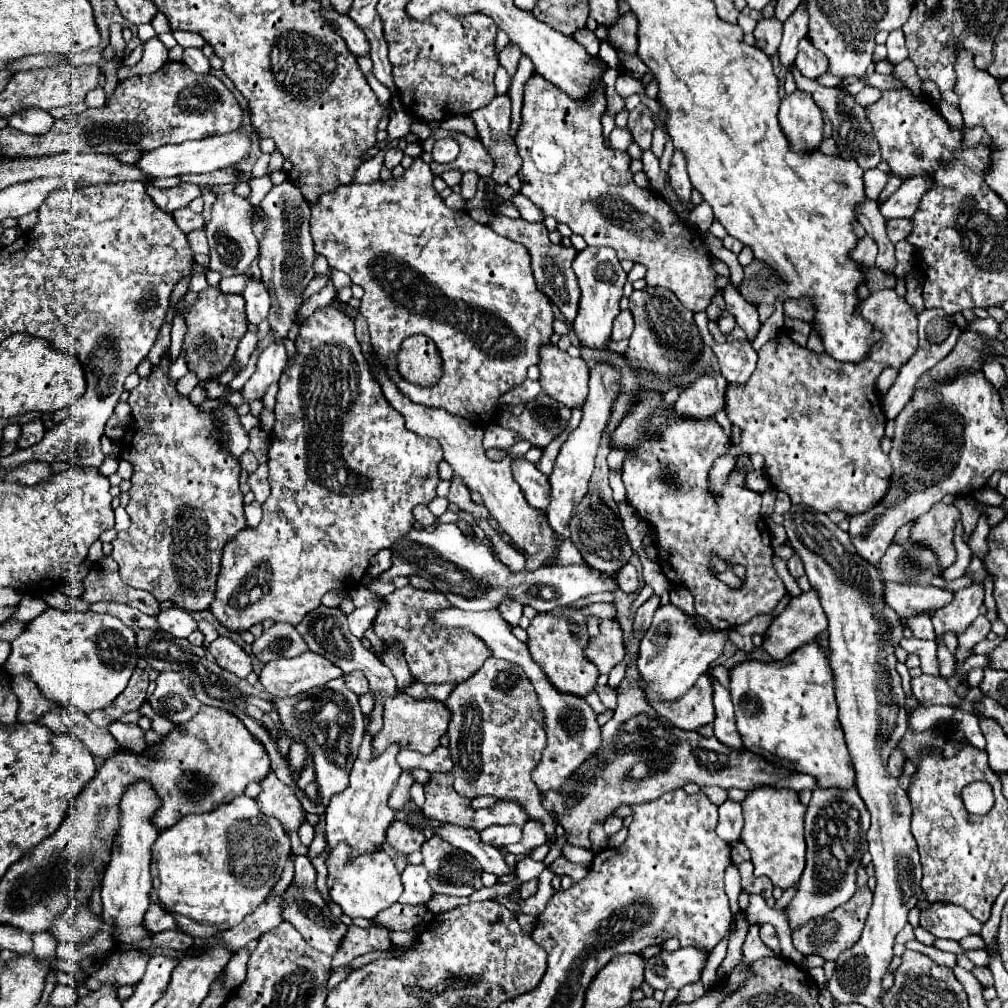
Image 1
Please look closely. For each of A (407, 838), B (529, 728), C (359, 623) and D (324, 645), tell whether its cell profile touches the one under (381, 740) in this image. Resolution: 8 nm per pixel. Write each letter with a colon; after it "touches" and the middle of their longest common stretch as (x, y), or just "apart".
A: apart
B: touches (449, 716)
C: apart
D: touches (391, 696)

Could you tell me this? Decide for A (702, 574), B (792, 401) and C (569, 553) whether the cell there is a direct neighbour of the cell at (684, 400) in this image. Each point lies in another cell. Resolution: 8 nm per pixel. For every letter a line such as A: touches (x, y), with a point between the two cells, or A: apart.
A: touches (688, 419)
B: touches (725, 397)
C: apart

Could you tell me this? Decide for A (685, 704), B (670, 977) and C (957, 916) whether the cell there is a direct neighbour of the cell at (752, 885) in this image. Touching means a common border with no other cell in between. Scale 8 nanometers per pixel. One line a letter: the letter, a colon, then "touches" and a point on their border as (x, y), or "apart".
A: apart
B: apart
C: apart

